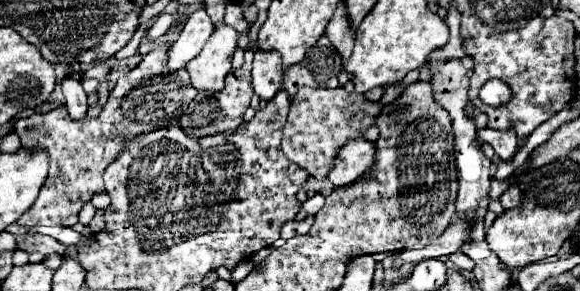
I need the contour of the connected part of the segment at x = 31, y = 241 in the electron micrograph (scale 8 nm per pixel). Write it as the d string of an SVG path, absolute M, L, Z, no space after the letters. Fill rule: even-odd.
M27 233L25 239L17 239L17 247L19 249L25 249L29 253L33 253L33 251L43 253L45 257L51 255L51 253L61 253L61 255L67 253L67 247L65 245L57 243L55 239L51 239L47 235L41 235L41 233L37 233L37 235L29 235Z

